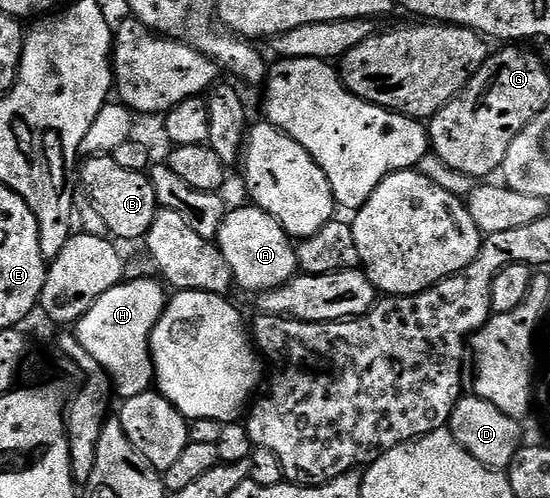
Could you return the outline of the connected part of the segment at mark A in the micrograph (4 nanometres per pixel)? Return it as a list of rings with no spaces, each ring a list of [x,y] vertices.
[[[245,203],[242,209],[230,208],[226,212],[215,244],[223,259],[227,259],[227,267],[231,267],[234,282],[252,295],[271,291],[298,276],[294,238],[274,217],[267,215],[267,211],[258,209],[252,203]]]

